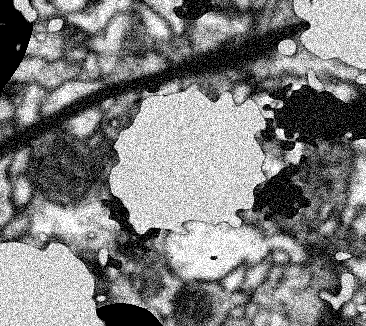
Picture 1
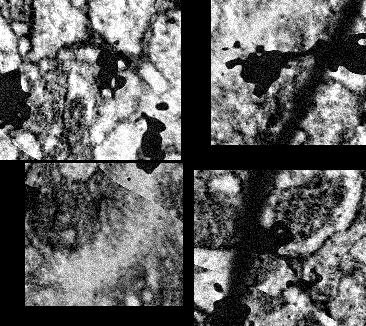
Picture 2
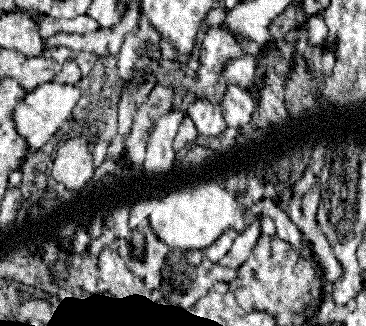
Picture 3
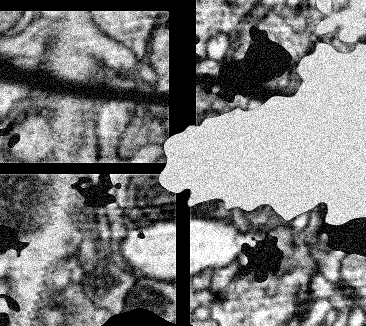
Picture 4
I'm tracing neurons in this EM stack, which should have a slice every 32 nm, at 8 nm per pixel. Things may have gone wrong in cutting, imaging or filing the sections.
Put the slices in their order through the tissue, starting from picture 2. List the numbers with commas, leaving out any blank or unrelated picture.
2, 4, 1, 3

